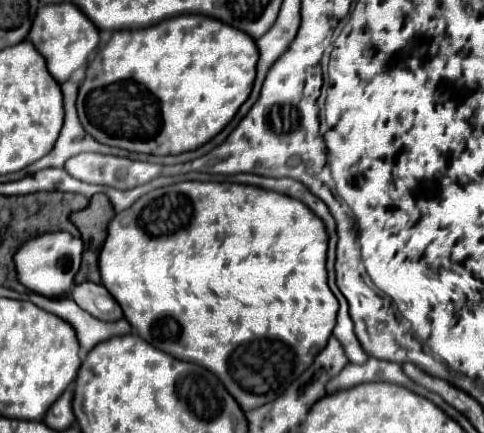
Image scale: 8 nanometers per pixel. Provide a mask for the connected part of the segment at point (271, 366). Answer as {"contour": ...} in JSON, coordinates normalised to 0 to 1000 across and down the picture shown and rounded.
{"contour":[[[376,418],[318,436],[293,450],[269,483],[244,492],[223,520],[223,547],[207,580],[202,612],[207,612],[211,658],[252,709],[256,737],[264,737],[273,760],[285,764],[293,783],[310,788],[310,797],[351,815],[355,824],[368,824],[376,834],[401,834],[405,843],[434,852],[471,898],[471,908],[492,926],[500,949],[508,949],[508,945],[529,945],[550,926],[566,926],[570,912],[587,908],[587,898],[607,875],[616,875],[632,848],[640,848],[640,834],[649,834],[649,824],[674,801],[674,788],[686,774],[698,723],[698,691],[690,686],[674,649],[674,566],[678,566],[678,543],[669,515],[616,460],[541,432],[496,427],[496,423]]]}

